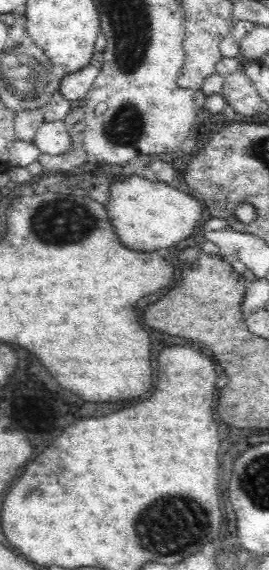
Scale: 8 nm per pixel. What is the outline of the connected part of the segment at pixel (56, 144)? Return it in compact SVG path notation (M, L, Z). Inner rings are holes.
M56 120L55 122L44 122L36 131L32 141L42 154L51 156L60 155L70 151L70 134L66 129L65 122Z

